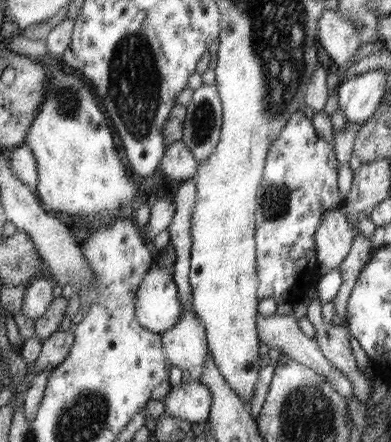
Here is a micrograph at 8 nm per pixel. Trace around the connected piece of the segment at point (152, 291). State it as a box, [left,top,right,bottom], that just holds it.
[135,254,183,335]

